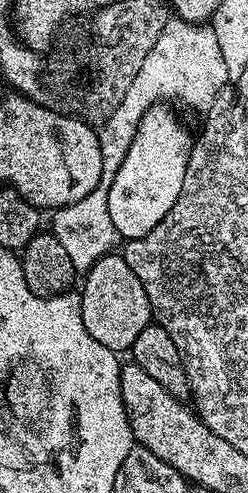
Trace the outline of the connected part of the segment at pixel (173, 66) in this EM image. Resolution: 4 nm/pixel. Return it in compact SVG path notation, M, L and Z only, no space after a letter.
M172 19L156 45L149 50L143 68L136 75L134 87L143 96L137 94L127 96L121 103L123 112L119 112L119 116L115 116L115 124L111 124L107 132L103 132L101 182L97 182L95 191L90 192L81 204L70 204L67 208L54 209L52 216L55 217L49 224L50 231L55 233L61 246L65 246L76 273L86 273L102 256L106 256L115 248L117 240L113 235L113 218L104 215L100 220L91 220L91 212L106 213L109 186L113 186L113 178L137 134L137 126L144 114L153 106L166 101L163 99L174 92L184 96L191 104L210 105L216 98L224 95L223 87L228 86L229 81L230 76L225 68L221 46L218 45L217 34L213 28L199 22Z

